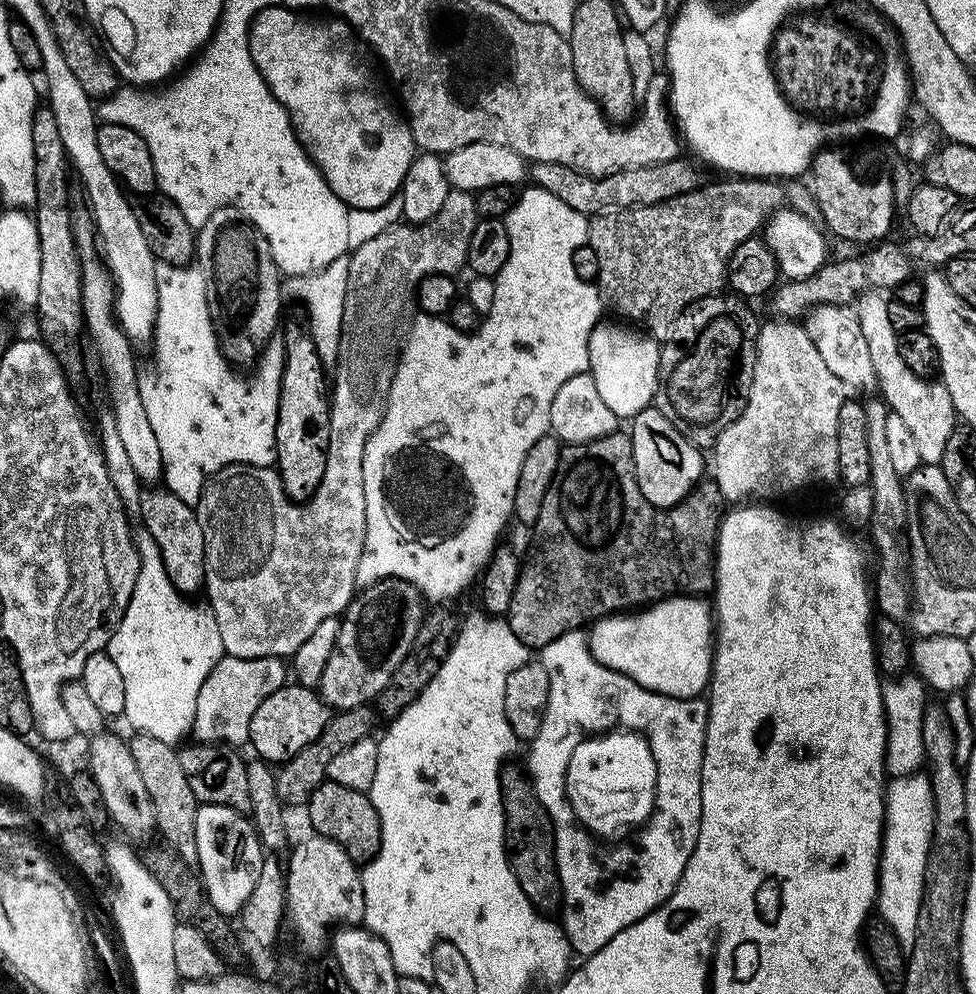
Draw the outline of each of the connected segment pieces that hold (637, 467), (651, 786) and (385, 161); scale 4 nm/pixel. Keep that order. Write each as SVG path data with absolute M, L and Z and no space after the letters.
M655 406L642 409L637 416L631 417L630 424L632 424L630 435L632 437L632 449L634 450L634 470L638 478L638 490L642 490L646 502L650 502L655 508L667 510L679 504L681 500L688 499L692 489L700 483L705 475L705 453L695 444L690 443L674 426L674 422L670 422L670 418L666 418L666 414L659 412Z
M608 730L603 734L588 737L576 747L574 754L570 758L570 766L566 770L566 790L568 791L568 801L574 810L580 827L591 833L593 837L620 836L623 832L630 831L631 828L633 830L639 829L648 821L648 817L652 815L652 807L656 805L656 763L652 757L648 741L639 732L629 732L627 730Z
M283 6L267 8L257 14L252 19L252 29L248 35L248 45L250 46L250 54L254 58L254 66L258 66L262 78L274 94L274 98L278 98L278 102L282 102L282 106L287 110L296 137L300 139L300 144L306 150L308 157L316 164L317 170L326 178L330 190L334 190L334 194L338 194L338 198L343 204L347 204L349 209L381 207L390 197L399 193L400 186L406 178L406 170L410 170L410 162L414 155L412 132L408 128L407 119L397 109L397 113L392 109L392 104L384 97L384 92L380 89L375 74L367 68L369 53L366 51L364 41L360 39L357 33L353 32L352 27L345 20L339 18L311 20L308 16L311 15L301 14L299 11Z

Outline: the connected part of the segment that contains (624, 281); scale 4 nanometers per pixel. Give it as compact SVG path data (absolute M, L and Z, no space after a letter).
M720 178L717 184L707 184L705 183L703 186L694 189L693 192L682 194L678 198L670 198L666 202L658 202L654 206L618 208L611 212L602 212L591 217L588 222L587 244L594 250L594 254L598 254L598 278L595 283L600 289L603 307L607 311L609 308L610 311L617 312L621 316L617 316L621 321L631 322L633 325L639 326L657 342L663 342L668 339L678 314L682 314L682 310L686 310L686 306L690 306L694 301L700 300L704 296L715 296L725 287L728 264L732 260L732 255L736 253L736 248L742 246L742 242L753 239L767 224L768 217L774 215L779 208L785 207L786 204L785 185L772 178Z

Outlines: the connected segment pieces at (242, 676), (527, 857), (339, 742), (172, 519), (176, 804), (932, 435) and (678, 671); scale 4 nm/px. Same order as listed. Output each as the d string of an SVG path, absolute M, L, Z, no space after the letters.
M225 654L214 670L206 674L206 682L202 682L202 690L198 690L191 735L201 744L247 745L254 710L258 710L274 690L283 688L289 676L289 669L279 656L234 658Z
M513 762L505 763L500 769L500 793L504 811L504 850L512 873L518 878L526 898L538 910L559 909L562 904L560 879L556 873L556 833L548 811L538 802L528 773Z
M366 704L357 708L337 711L329 719L326 736L322 734L322 738L314 738L314 742L310 742L310 746L302 746L302 750L298 750L298 754L294 754L294 758L284 761L282 767L276 772L278 798L288 806L292 806L292 804L307 805L310 794L314 794L314 790L318 790L318 786L327 777L330 761L334 759L330 756L330 750L334 750L334 746L336 746L336 753L339 754L340 751L346 750L346 746L354 746L354 742L358 742L373 731L371 728L375 726L376 722L378 723L377 713Z
M152 486L141 491L138 511L144 523L143 531L148 532L158 546L170 582L182 594L199 593L204 587L204 535L195 507L182 502L182 498L163 486Z
M136 732L128 740L130 754L134 754L134 762L138 765L138 775L146 786L146 794L150 794L150 802L154 802L154 818L159 839L176 853L179 859L188 865L195 865L198 858L198 842L196 841L196 809L198 801L194 790L190 790L190 782L186 782L186 773L182 771L179 751L173 745L161 742L145 732Z
M869 290L854 304L854 313L862 326L863 337L870 349L871 361L877 375L878 392L891 412L898 414L902 422L912 432L918 445L918 454L926 464L939 464L942 454L946 454L946 442L957 431L958 417L947 388L941 382L914 374L910 366L898 354L898 333L890 326L889 297L880 290Z
M681 594L669 596L667 600L657 600L655 604L633 611L631 614L606 616L591 625L587 633L588 648L593 658L602 662L602 666L621 672L652 692L661 692L679 700L699 697L712 679L714 651L714 612L709 601L707 604L704 600L707 599Z

